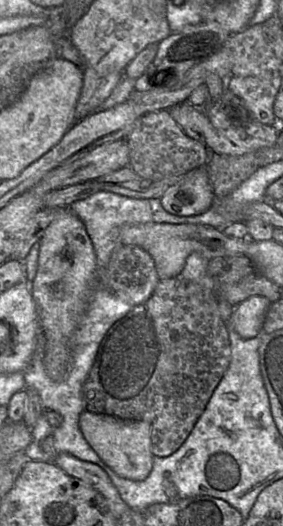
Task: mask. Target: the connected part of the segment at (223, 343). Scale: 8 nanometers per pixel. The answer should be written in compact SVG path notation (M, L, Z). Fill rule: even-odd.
M181 273L160 279L150 298L133 306L109 328L101 341L82 386L85 409L121 419L146 421L150 424L153 455L165 457L175 452L192 431L230 362L229 333L218 305L215 292L205 292Z

